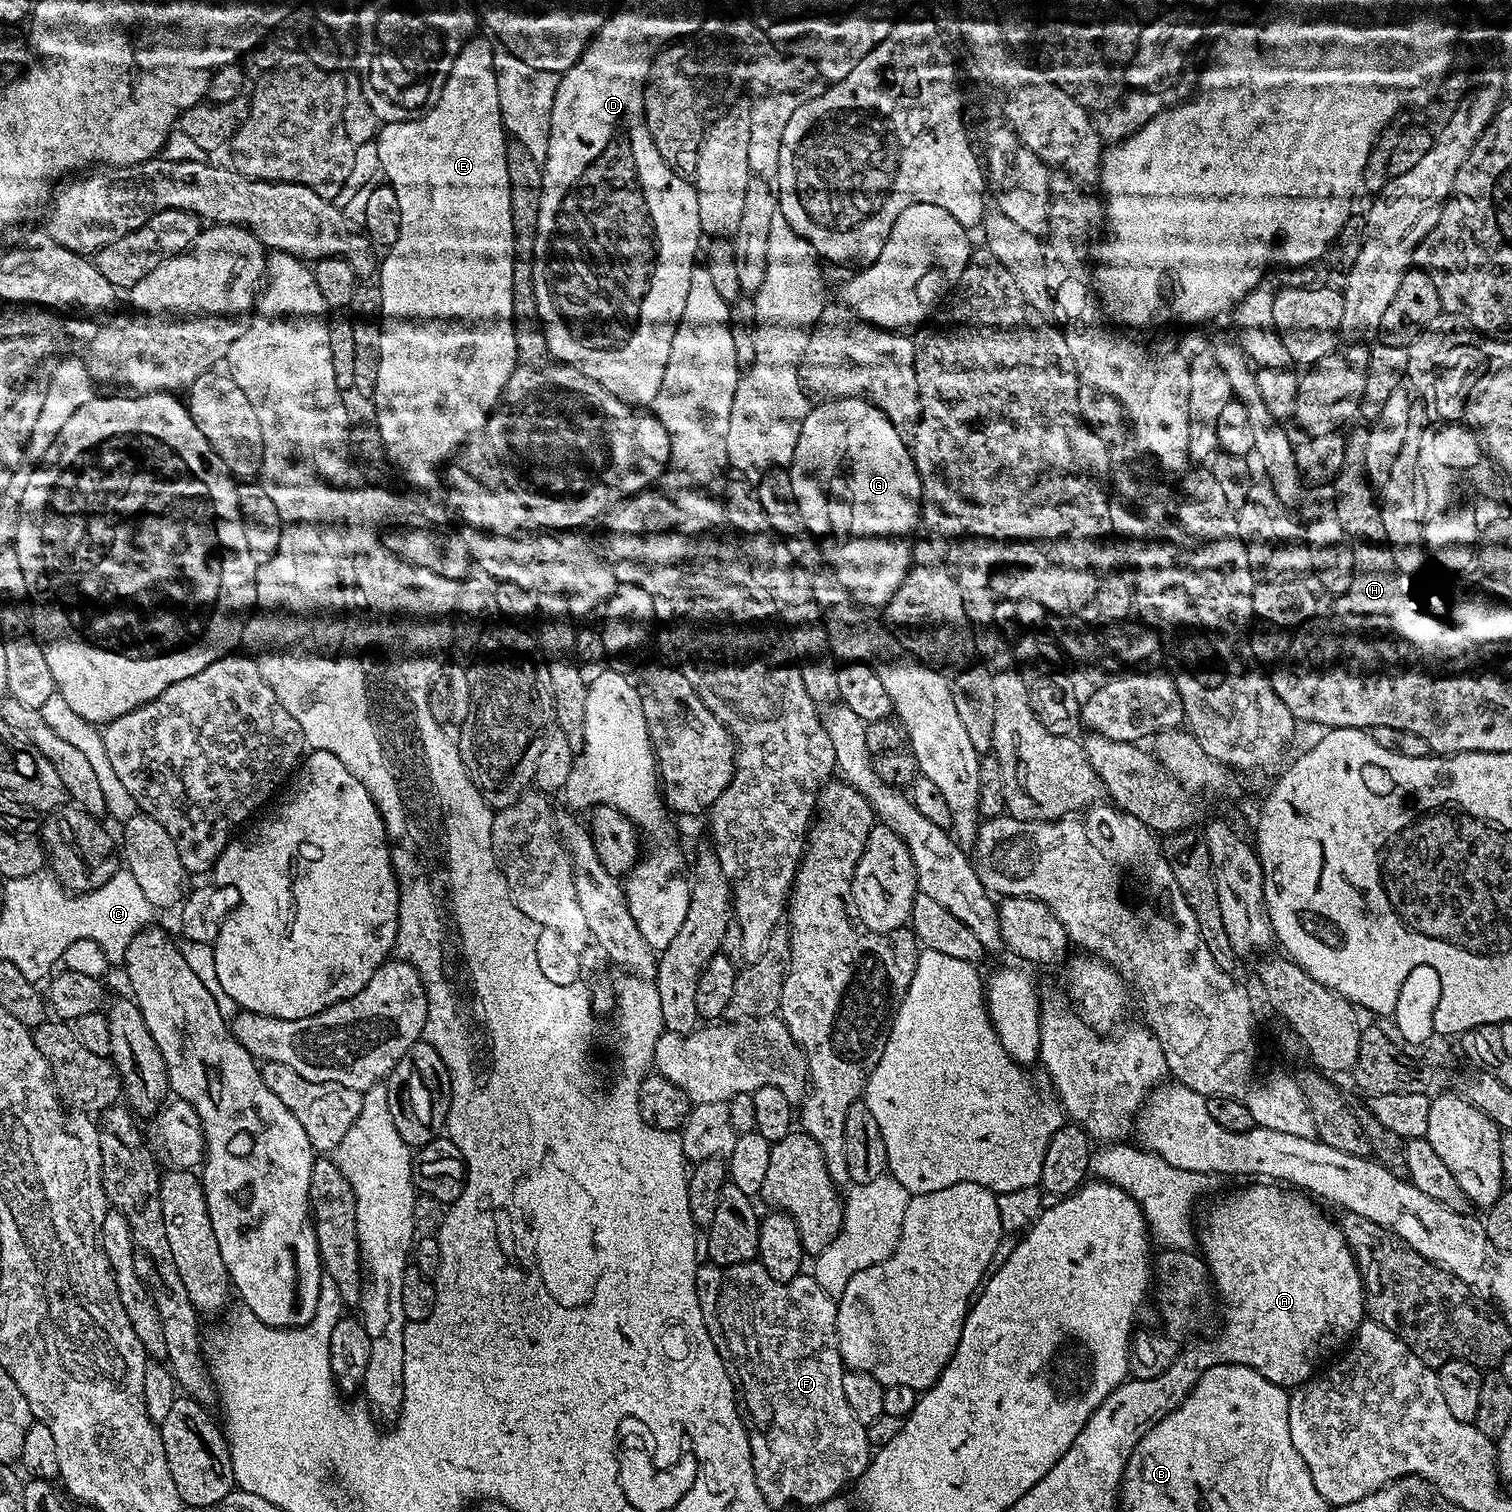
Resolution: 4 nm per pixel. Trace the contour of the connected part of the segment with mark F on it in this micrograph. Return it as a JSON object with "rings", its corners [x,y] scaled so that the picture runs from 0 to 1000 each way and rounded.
{"rings":[[[466,835],[460,839],[460,853],[462,853],[462,864],[464,866],[464,872],[467,874],[467,880],[481,903],[481,909],[488,921],[488,929],[493,937],[495,953],[497,960],[497,969],[499,978],[501,980],[501,985],[507,993],[509,998],[519,997],[521,995],[530,995],[534,999],[539,998],[540,995],[545,995],[548,992],[552,992],[561,981],[568,979],[569,976],[574,972],[575,968],[575,958],[574,960],[575,945],[562,933],[562,927],[560,927],[560,919],[557,919],[557,911],[560,903],[556,897],[556,891],[553,884],[553,864],[554,860],[541,851],[541,848],[536,843],[530,843],[522,847],[522,849],[515,848],[509,845],[508,841],[502,835],[496,836],[483,836],[478,839],[476,836]]]}

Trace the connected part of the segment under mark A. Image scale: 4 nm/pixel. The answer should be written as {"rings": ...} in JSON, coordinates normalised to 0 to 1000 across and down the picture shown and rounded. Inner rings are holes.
{"rings":[[[828,782],[826,783],[828,783],[826,786],[820,786],[818,788],[813,789],[810,792],[810,796],[806,797],[800,803],[799,810],[796,812],[796,817],[795,815],[795,823],[796,820],[795,833],[799,837],[799,843],[801,849],[802,850],[804,849],[804,854],[807,856],[808,861],[810,862],[810,879],[802,887],[794,886],[792,889],[786,888],[782,892],[782,896],[785,898],[786,902],[792,903],[794,907],[798,907],[798,905],[801,905],[803,902],[835,903],[837,908],[842,909],[841,907],[844,907],[844,910],[843,909],[844,916],[850,919],[854,919],[866,912],[871,907],[872,903],[870,901],[873,899],[873,894],[875,892],[878,894],[881,894],[886,889],[890,888],[889,890],[891,890],[896,884],[897,879],[903,872],[902,848],[897,833],[894,831],[894,828],[892,826],[889,814],[886,813],[886,810],[883,806],[880,807],[877,802],[873,802],[874,797],[867,790],[859,787],[853,787],[844,782]],[[849,889],[849,897],[844,897],[844,892],[848,891]]]}

